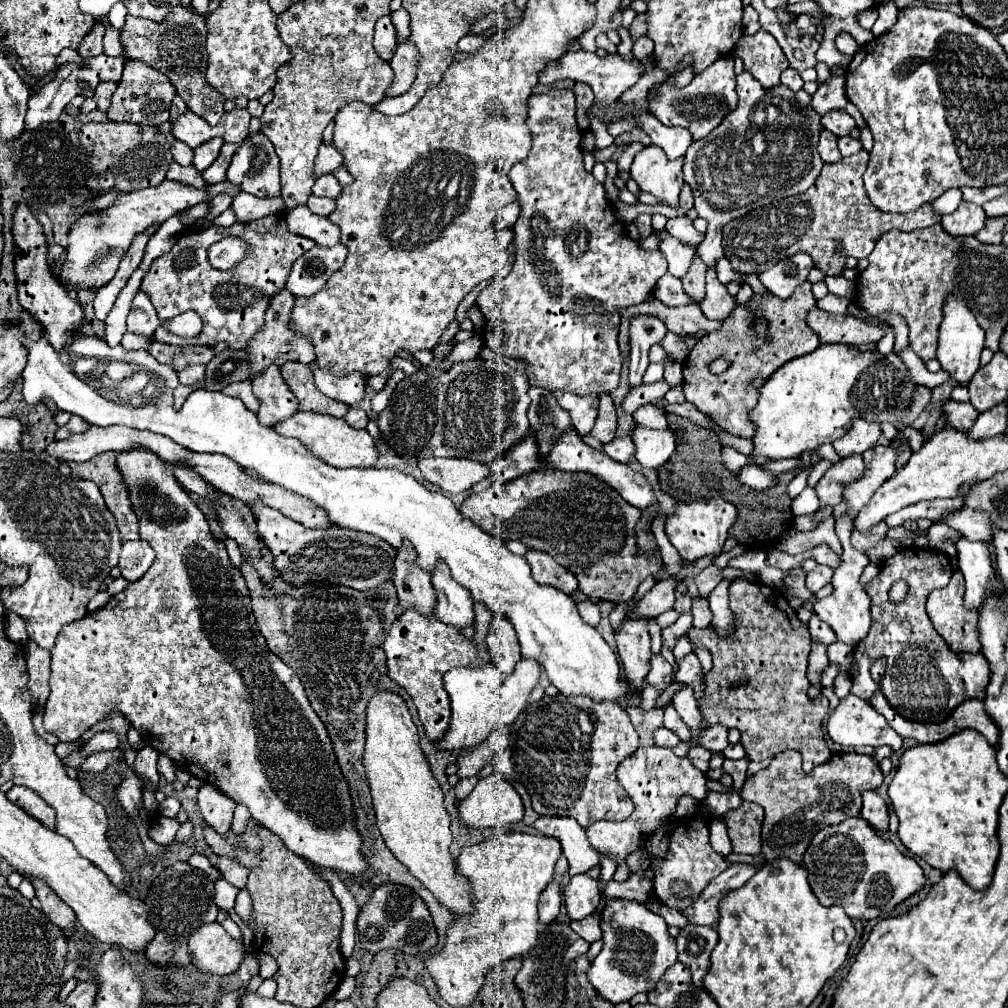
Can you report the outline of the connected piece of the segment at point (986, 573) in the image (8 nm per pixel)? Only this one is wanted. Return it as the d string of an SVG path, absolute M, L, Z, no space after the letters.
M962 538L958 542L958 562L960 562L960 572L966 578L964 606L968 610L980 612L988 590L994 590L998 594L1004 592L1002 584L996 580L992 560L984 544Z

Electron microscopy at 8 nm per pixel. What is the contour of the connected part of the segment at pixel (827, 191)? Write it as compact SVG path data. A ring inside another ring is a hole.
M864 150L854 156L842 158L836 164L826 164L816 184L808 192L790 196L788 200L776 200L776 204L768 204L756 214L746 214L728 222L722 228L722 248L732 268L740 274L758 274L788 256L808 252L820 272L824 272L826 276L840 276L846 264L846 256L870 256L876 240L884 232L894 230L896 226L902 232L912 232L940 222L940 216L934 212L932 204L924 204L924 208L918 208L910 214L880 212L864 192L862 174L866 170L866 164L868 154ZM836 244L842 244L842 250L836 252Z

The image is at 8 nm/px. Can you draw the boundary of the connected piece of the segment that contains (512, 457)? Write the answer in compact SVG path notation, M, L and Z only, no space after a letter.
M528 434L526 440L520 440L508 454L496 458L496 462L490 466L488 480L492 482L508 482L524 472L540 468L540 460L536 458L536 440Z

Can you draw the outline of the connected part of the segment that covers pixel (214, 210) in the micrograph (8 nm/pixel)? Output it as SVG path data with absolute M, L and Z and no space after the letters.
M223 192L218 194L211 201L211 212L207 217L208 221L213 221L216 217L218 217L222 212L224 212L227 208L230 207L232 202L232 197Z

